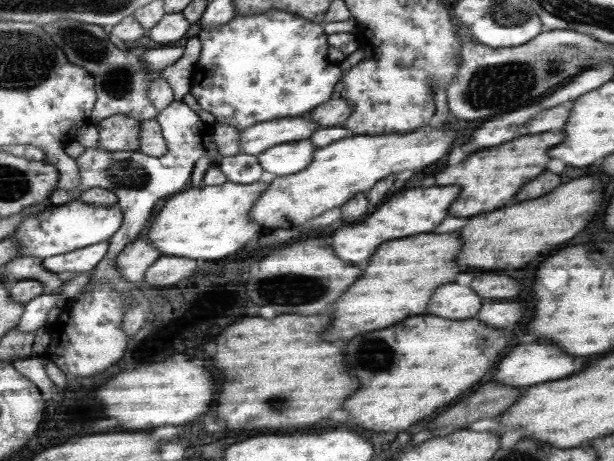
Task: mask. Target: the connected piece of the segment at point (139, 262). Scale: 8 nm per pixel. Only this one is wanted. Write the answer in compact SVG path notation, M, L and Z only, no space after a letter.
M144 236L139 237L119 254L119 272L133 283L144 283L145 272L159 256L159 251L155 251Z

